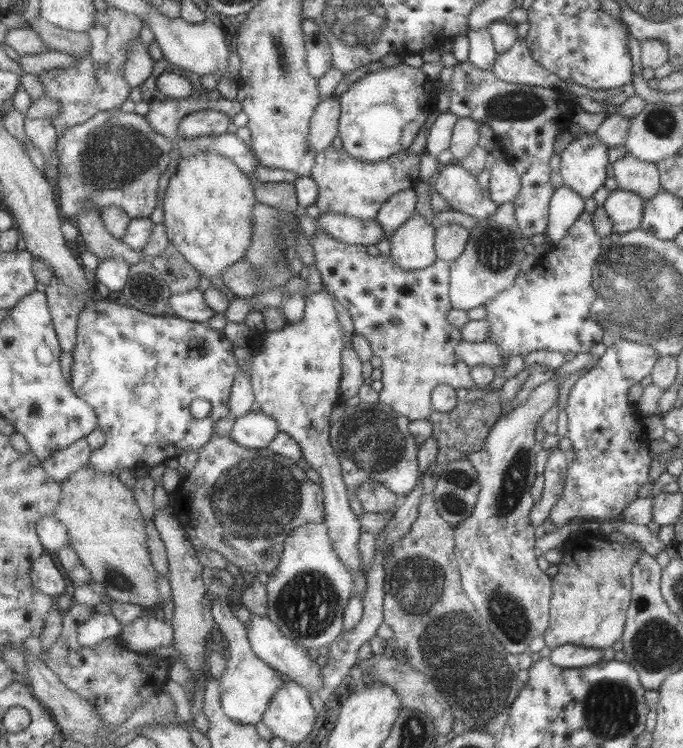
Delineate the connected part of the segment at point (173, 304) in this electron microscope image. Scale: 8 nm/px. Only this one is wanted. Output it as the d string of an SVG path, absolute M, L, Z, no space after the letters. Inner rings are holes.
M195 288L181 294L173 292L170 298L170 310L172 314L181 318L206 324L216 313L207 302L204 288Z

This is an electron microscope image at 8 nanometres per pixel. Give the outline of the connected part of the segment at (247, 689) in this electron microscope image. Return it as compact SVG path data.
M205 566L203 578L207 588L215 596L213 602L214 620L220 633L229 643L226 652L226 668L223 670L223 674L217 678L219 680L219 690L222 692L222 707L237 722L259 724L263 721L264 714L270 707L271 701L275 699L279 689L285 685L285 681L279 676L277 669L266 664L255 653L253 646L251 646L249 630L231 610L229 594L231 594L231 586L235 584L235 575L225 570L215 570L210 566Z

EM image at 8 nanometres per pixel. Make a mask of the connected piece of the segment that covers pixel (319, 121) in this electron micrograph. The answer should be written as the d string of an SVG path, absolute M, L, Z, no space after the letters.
M337 96L322 100L311 122L311 148L315 152L325 152L334 146L339 137L339 124L342 115L342 102Z

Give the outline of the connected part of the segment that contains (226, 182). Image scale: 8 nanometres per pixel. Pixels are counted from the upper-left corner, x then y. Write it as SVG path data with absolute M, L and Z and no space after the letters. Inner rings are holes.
M197 153L178 162L177 172L171 176L164 196L164 224L171 244L186 256L186 260L201 273L204 280L219 280L229 267L242 262L253 244L254 216L257 198L251 177L239 166L219 153Z

